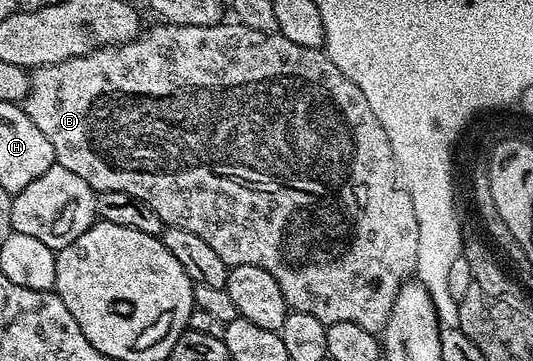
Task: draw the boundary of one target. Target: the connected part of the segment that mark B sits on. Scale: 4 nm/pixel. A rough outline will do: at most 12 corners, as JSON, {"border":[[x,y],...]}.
{"border":[[234,20],[36,66],[29,120],[378,335],[421,228],[365,92]]}

